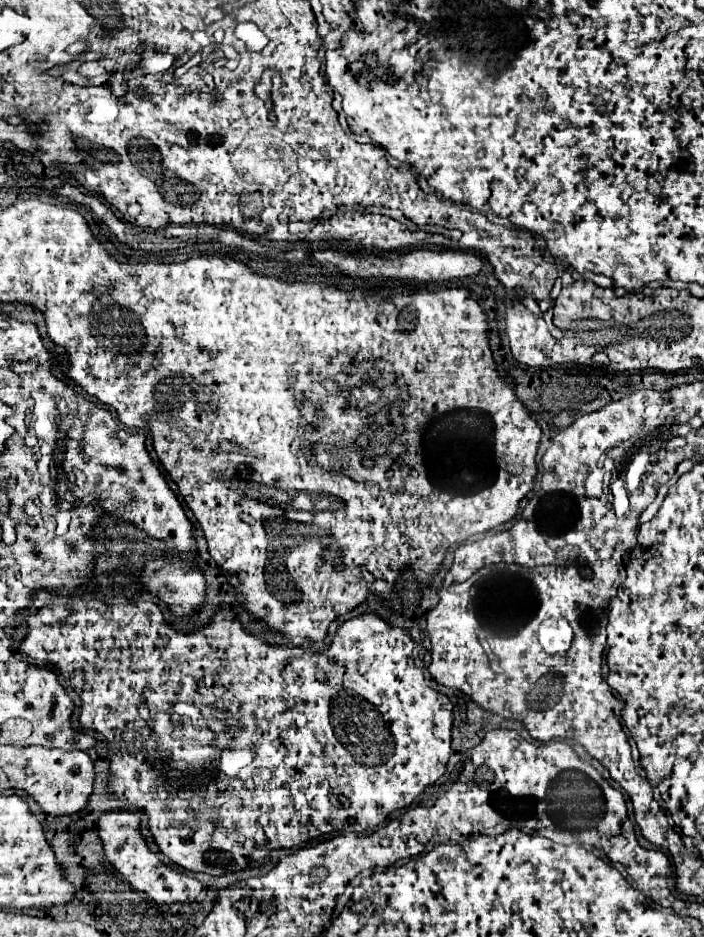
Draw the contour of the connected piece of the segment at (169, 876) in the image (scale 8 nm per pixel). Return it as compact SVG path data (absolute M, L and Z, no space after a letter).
M123 810L123 812L103 814L99 820L99 836L105 848L105 856L113 864L113 868L121 872L135 890L147 892L157 904L163 906L163 904L175 904L175 902L193 902L201 894L203 890L201 882L197 882L189 874L171 870L157 858L157 854L153 854L147 848L139 832L139 816L135 812Z

